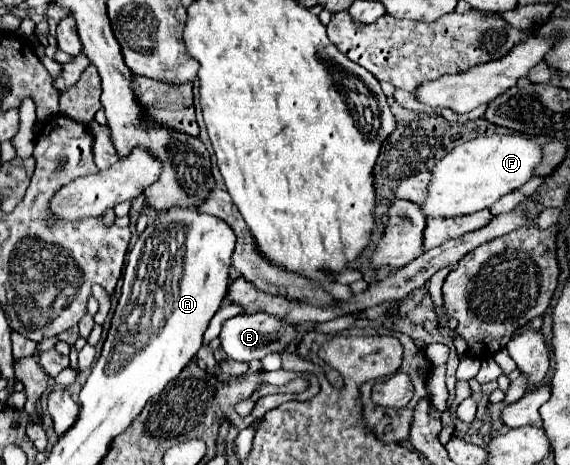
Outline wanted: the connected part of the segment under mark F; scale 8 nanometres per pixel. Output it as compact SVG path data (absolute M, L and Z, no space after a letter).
M491 135L457 145L431 169L431 181L425 201L419 203L423 215L431 217L461 217L481 209L489 209L499 197L521 187L541 161L541 147L531 139L517 135Z

